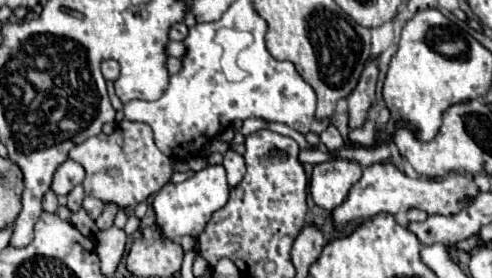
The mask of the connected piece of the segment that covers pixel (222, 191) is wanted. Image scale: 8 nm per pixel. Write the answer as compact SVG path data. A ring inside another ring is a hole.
M217 164L217 166L205 166L203 170L195 172L185 182L165 184L157 192L153 208L157 214L157 224L161 226L161 230L167 238L177 238L183 234L191 234L193 238L197 238L201 234L201 230L205 228L207 220L211 218L211 214L215 210L223 208L227 198L229 198L229 184L225 178L225 168L221 164Z

